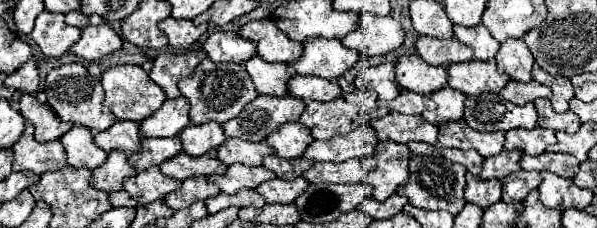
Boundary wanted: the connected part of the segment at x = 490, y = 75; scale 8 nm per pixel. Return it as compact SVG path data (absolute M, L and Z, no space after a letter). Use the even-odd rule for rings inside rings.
M470 60L448 66L448 86L464 92L466 96L478 96L482 92L500 92L508 84L510 76L500 72L494 62Z

